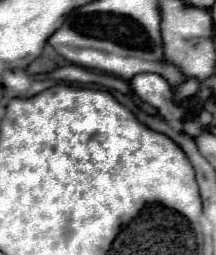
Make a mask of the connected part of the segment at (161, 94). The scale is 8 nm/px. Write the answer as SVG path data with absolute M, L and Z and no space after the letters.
M137 74L131 80L131 88L143 102L155 106L167 122L181 122L185 116L189 116L189 108L173 104L171 86L159 74Z

